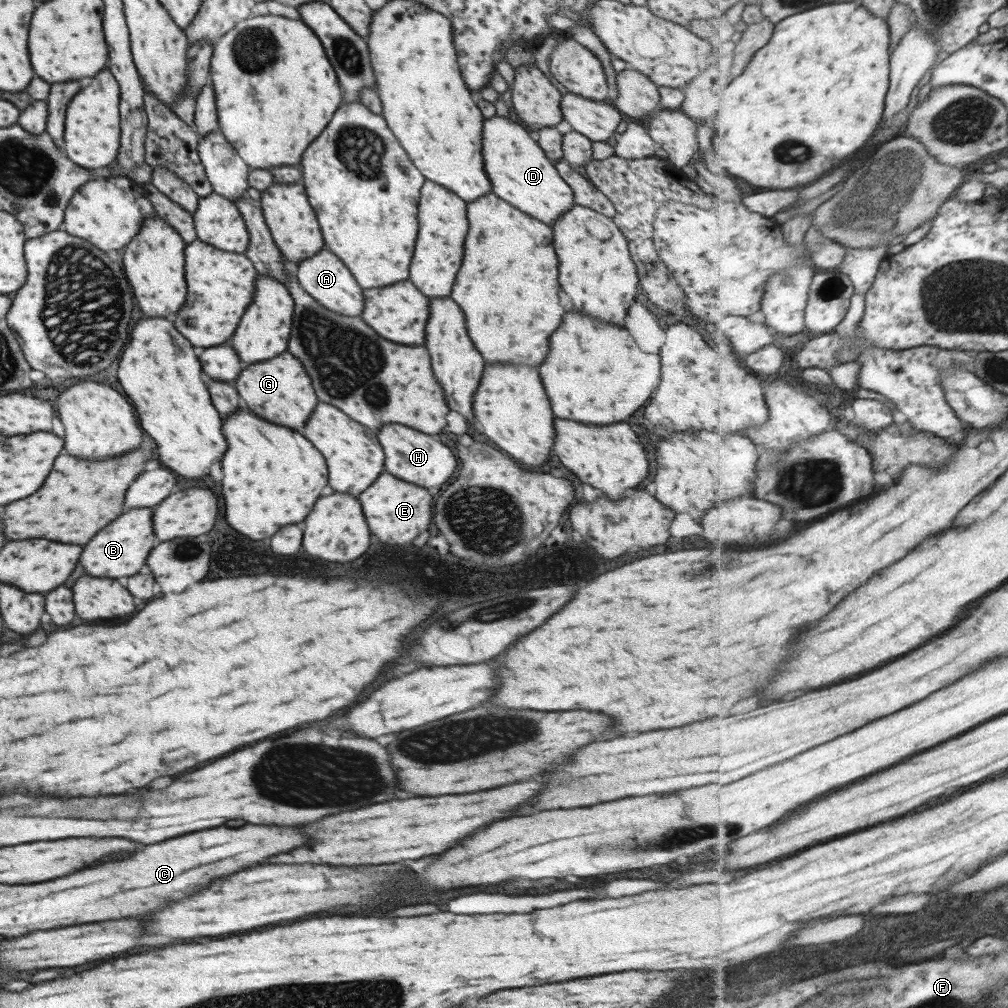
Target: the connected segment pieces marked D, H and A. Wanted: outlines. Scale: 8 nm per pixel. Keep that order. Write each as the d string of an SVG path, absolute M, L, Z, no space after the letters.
M493 115L483 122L481 156L491 185L490 192L527 216L551 225L573 206L571 187L559 176L554 163L539 148L533 131L513 122L509 117Z
M387 424L379 430L376 437L384 454L385 472L403 482L415 484L435 493L439 486L441 490L443 484L447 484L445 482L451 478L451 474L457 468L457 458L449 452L447 446L443 446L441 442L435 442L432 435L425 436L423 432L415 432L399 424Z
M322 248L311 258L299 261L295 265L294 274L299 286L317 304L327 308L329 312L335 312L335 314L340 314L341 316L349 316L349 318L360 316L363 310L362 288L355 282L354 278L351 278L347 268L339 262L337 256L333 256L332 252Z

